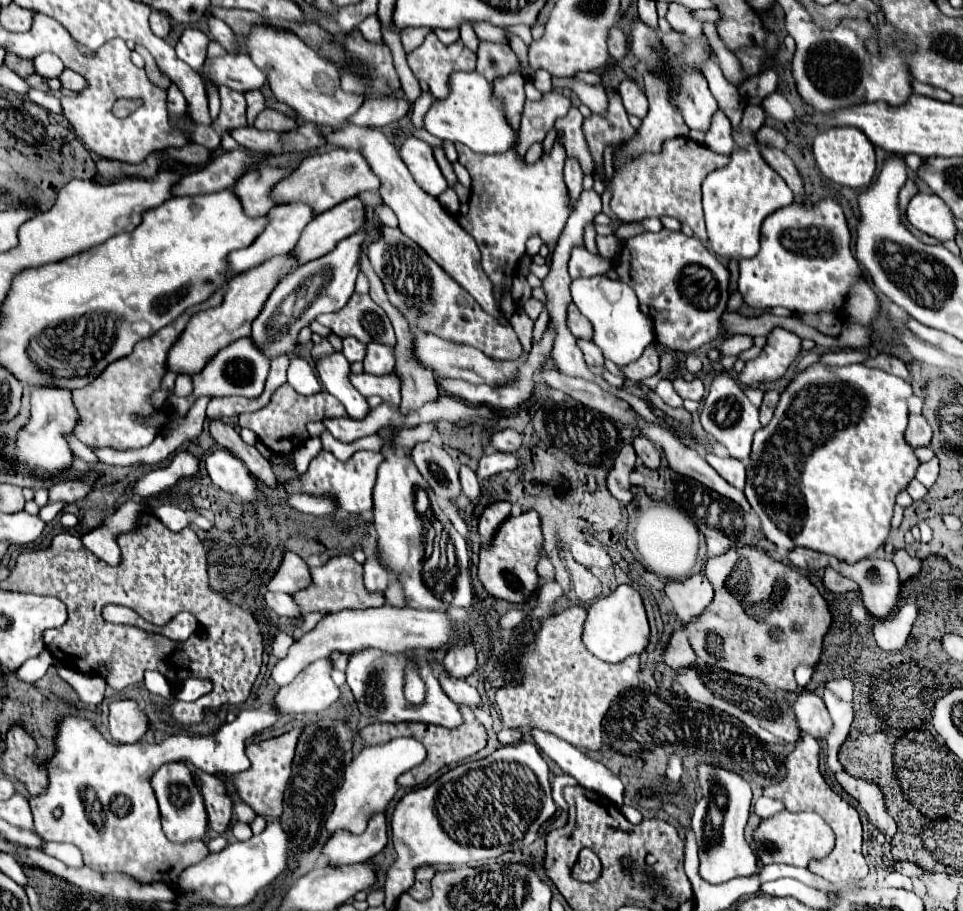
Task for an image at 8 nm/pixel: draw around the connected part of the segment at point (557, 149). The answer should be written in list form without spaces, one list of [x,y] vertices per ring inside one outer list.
[[[556,142],[550,154],[542,156],[540,162],[526,166],[524,160],[518,160],[516,148],[510,150],[510,154],[474,154],[472,150],[466,150],[466,146],[456,146],[456,150],[458,162],[466,166],[472,176],[470,212],[466,216],[458,216],[458,222],[478,240],[482,266],[494,282],[496,298],[500,300],[502,290],[512,286],[512,276],[518,270],[518,260],[524,256],[526,240],[532,234],[538,234],[544,244],[552,248],[566,226],[570,216],[562,174],[566,154]]]

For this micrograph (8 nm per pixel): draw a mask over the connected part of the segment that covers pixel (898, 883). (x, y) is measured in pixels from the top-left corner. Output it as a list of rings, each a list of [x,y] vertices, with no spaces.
[[[893,871],[892,873],[888,874],[885,879],[886,884],[891,888],[903,888],[906,890],[912,890],[913,885],[910,878],[903,876],[902,874]]]

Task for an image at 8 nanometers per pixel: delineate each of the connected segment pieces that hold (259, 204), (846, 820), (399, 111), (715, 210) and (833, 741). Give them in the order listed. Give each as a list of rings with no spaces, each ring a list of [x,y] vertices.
[[[264,166],[258,170],[252,170],[248,174],[242,176],[242,182],[238,182],[234,186],[236,194],[240,196],[240,202],[244,206],[244,210],[250,216],[266,216],[274,206],[278,206],[278,202],[274,198],[270,198],[272,188],[284,180],[286,176],[290,176],[290,168],[272,168],[272,166]]]
[[[802,732],[802,740],[796,744],[796,750],[786,758],[786,768],[788,768],[786,780],[764,790],[764,796],[780,800],[784,804],[784,808],[790,810],[790,812],[816,812],[826,820],[826,824],[830,828],[834,828],[836,848],[826,858],[814,862],[810,866],[810,870],[814,874],[826,876],[826,880],[840,886],[840,884],[846,884],[846,882],[852,882],[852,880],[860,880],[868,874],[868,864],[862,856],[862,824],[860,824],[860,816],[858,816],[856,808],[850,806],[844,798],[840,798],[826,784],[824,776],[820,772],[818,754],[820,754],[818,742],[810,734]]]
[[[366,98],[366,102],[358,108],[354,116],[348,118],[348,122],[362,128],[382,128],[404,118],[408,110],[410,102],[406,98]]]
[[[746,146],[732,152],[730,162],[708,174],[702,184],[704,194],[704,214],[708,228],[710,248],[724,258],[750,258],[760,250],[760,224],[762,220],[776,212],[778,208],[792,204],[792,194],[782,176],[774,172],[766,162],[762,162],[762,154],[758,146]]]
[[[824,688],[822,700],[834,720],[834,728],[826,738],[828,744],[828,752],[826,752],[826,764],[832,772],[842,770],[842,764],[838,762],[838,748],[842,746],[842,742],[846,740],[850,726],[852,726],[852,704],[844,702],[842,698],[838,698],[834,692],[830,692],[828,688]]]

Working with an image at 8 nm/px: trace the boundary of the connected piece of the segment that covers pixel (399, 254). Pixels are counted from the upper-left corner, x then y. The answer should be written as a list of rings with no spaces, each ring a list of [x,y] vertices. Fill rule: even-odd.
[[[384,226],[382,238],[368,244],[368,258],[384,282],[390,302],[406,314],[414,334],[428,332],[458,344],[470,344],[496,360],[520,358],[522,344],[512,326],[502,326],[502,322],[494,322],[494,318],[484,314],[478,302],[474,302],[474,298],[470,298],[438,264],[434,264],[416,242],[410,242],[410,238],[400,234],[398,228]],[[484,316],[488,316],[488,322]]]

